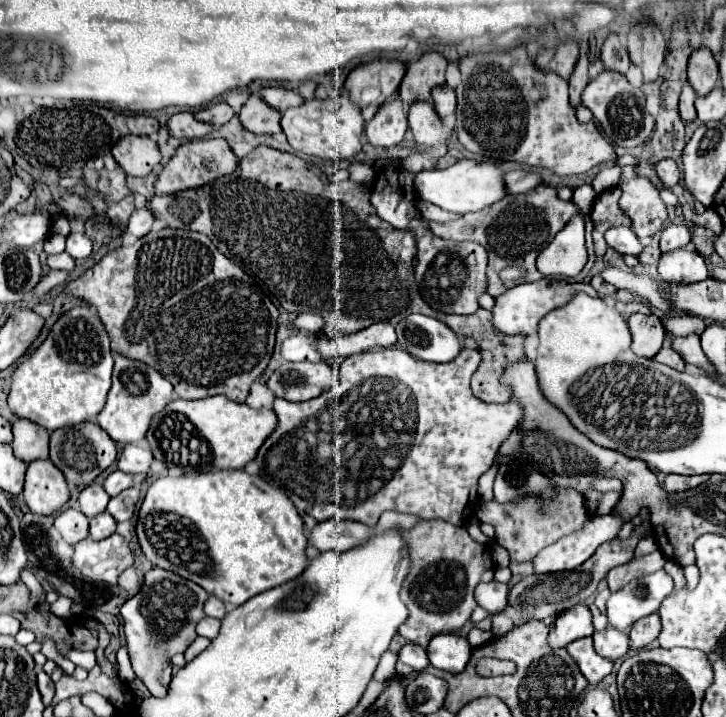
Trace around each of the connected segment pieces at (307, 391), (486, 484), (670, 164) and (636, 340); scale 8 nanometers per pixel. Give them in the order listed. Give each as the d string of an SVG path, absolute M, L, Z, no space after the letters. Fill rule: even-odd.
M327 361L319 363L283 363L267 379L267 387L275 397L287 401L309 401L319 397L329 385L335 385L335 369Z
M495 459L491 469L487 473L483 473L483 477L479 479L479 495L481 495L483 501L491 501L493 499L493 479L497 475L497 469L499 469L499 461Z
M663 159L663 161L659 161L659 163L655 165L655 171L657 171L661 183L663 183L667 189L675 187L675 185L679 183L679 179L681 179L679 169L677 169L677 163L675 163L673 159Z
M633 313L629 317L629 329L633 335L633 353L641 357L655 357L655 353L661 349L663 339L665 339L665 327L661 319L653 313L643 315L643 313Z

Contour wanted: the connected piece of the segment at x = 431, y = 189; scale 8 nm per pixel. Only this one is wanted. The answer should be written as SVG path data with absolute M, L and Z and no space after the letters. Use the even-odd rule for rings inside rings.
M461 159L447 169L421 171L415 177L415 189L423 201L429 201L433 205L439 205L445 211L455 211L455 213L479 211L483 207L501 201L507 195L503 171L493 163L477 161L477 159Z

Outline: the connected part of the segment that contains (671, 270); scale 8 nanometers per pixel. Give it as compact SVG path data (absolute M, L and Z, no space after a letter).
M693 247L663 253L659 261L659 275L663 281L681 285L691 285L709 277L703 257Z

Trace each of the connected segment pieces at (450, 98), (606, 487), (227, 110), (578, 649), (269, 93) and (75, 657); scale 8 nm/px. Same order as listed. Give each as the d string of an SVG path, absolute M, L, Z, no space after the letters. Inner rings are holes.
M439 85L433 89L433 103L437 103L437 113L439 117L445 117L445 115L451 115L455 113L455 91L447 85Z
M599 479L599 481L595 481L593 487L599 489L599 491L619 491L619 493L623 489L623 485L621 485L619 479Z
M221 101L221 103L213 103L213 105L205 107L205 109L201 109L199 113L195 113L195 119L207 121L207 123L211 123L211 125L215 125L215 127L221 127L221 125L225 125L233 115L235 115L233 107L231 107L227 101Z
M583 637L583 639L577 639L573 643L567 645L567 651L569 655L575 659L577 667L581 669L581 673L585 675L585 679L591 683L591 685L597 685L605 675L611 673L613 669L613 661L609 659L603 659L595 653L593 649L593 639L591 637Z
M265 87L265 89L261 89L261 97L273 109L279 109L281 113L287 111L289 107L297 107L297 105L301 105L305 101L297 91L285 89L285 87Z
M63 651L65 653L65 657L67 659L71 659L75 665L79 665L79 667L83 667L83 669L93 669L95 667L95 653L83 653L83 651ZM91 665L91 667L89 667Z

